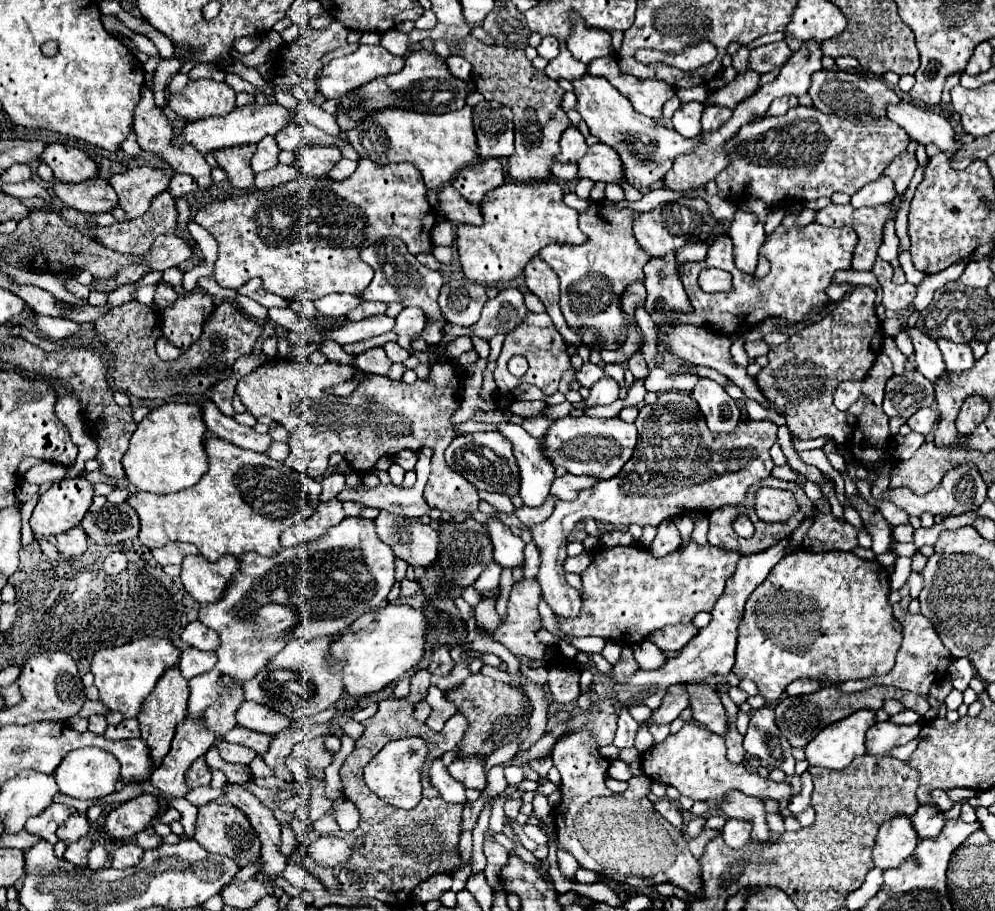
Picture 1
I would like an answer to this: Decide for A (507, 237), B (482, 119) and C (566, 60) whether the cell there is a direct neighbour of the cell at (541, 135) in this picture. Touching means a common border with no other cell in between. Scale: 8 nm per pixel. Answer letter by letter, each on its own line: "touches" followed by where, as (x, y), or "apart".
A: touches (532, 182)
B: touches (513, 121)
C: touches (550, 76)

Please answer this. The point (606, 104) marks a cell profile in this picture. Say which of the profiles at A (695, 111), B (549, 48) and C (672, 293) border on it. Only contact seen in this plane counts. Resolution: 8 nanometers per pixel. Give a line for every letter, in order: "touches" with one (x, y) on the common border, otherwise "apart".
A: touches (684, 136)
B: apart
C: apart

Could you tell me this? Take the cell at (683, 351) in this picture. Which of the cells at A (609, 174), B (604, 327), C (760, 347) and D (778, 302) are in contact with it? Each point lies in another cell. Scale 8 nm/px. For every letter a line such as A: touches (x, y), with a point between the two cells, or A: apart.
A: apart
B: apart
C: touches (753, 340)
D: touches (717, 331)

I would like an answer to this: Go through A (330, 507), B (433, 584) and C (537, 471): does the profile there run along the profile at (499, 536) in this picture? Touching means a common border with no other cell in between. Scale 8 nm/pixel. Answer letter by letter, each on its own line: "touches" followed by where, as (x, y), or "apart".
A: apart
B: touches (490, 540)
C: apart

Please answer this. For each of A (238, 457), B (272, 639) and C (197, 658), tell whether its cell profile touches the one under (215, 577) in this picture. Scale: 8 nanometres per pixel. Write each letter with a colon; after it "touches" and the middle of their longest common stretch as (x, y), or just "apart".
A: touches (218, 558)
B: touches (225, 587)
C: apart

